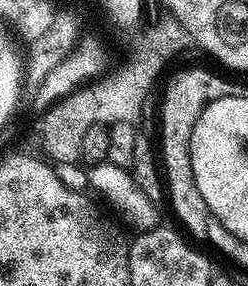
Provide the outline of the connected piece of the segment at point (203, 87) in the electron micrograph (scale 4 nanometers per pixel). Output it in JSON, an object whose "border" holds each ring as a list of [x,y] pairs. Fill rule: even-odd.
{"border":[[[187,67],[184,71],[177,72],[163,91],[163,108],[159,111],[159,135],[163,138],[161,171],[165,176],[165,195],[169,203],[171,199],[171,207],[175,210],[176,217],[183,222],[182,230],[188,236],[196,235],[200,241],[207,237],[209,212],[205,197],[201,197],[201,189],[197,189],[191,164],[191,131],[210,103],[232,94],[232,91],[229,80],[222,79],[217,72],[206,71],[203,67]]]}

